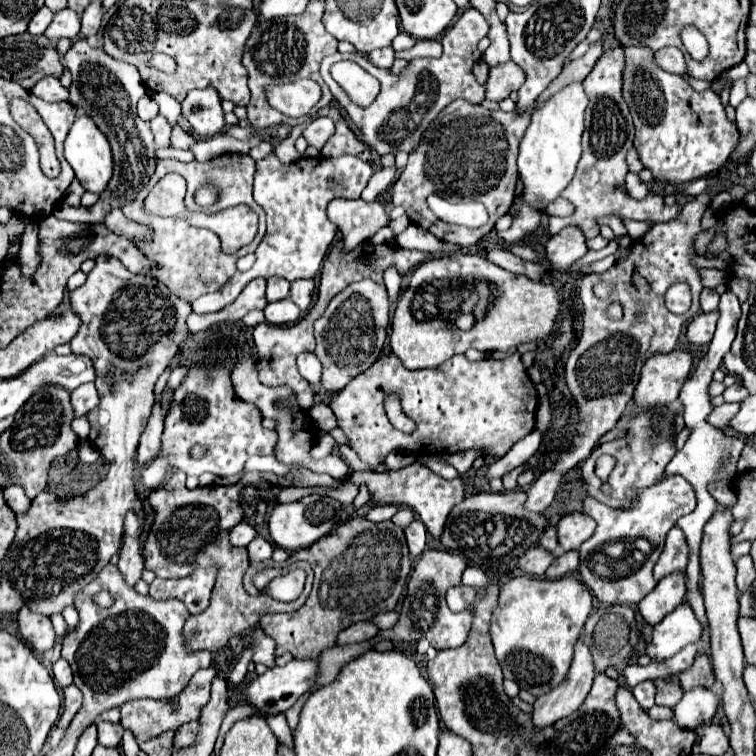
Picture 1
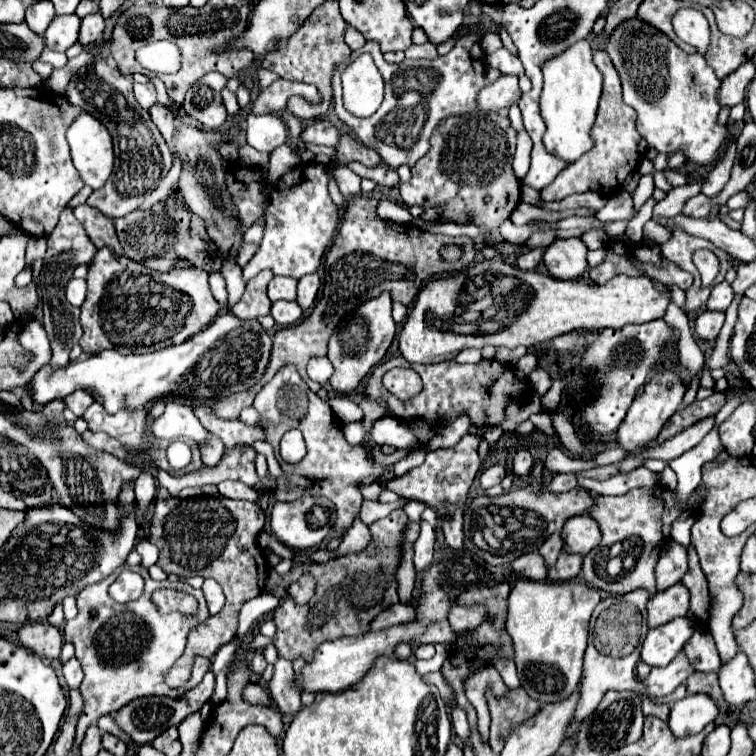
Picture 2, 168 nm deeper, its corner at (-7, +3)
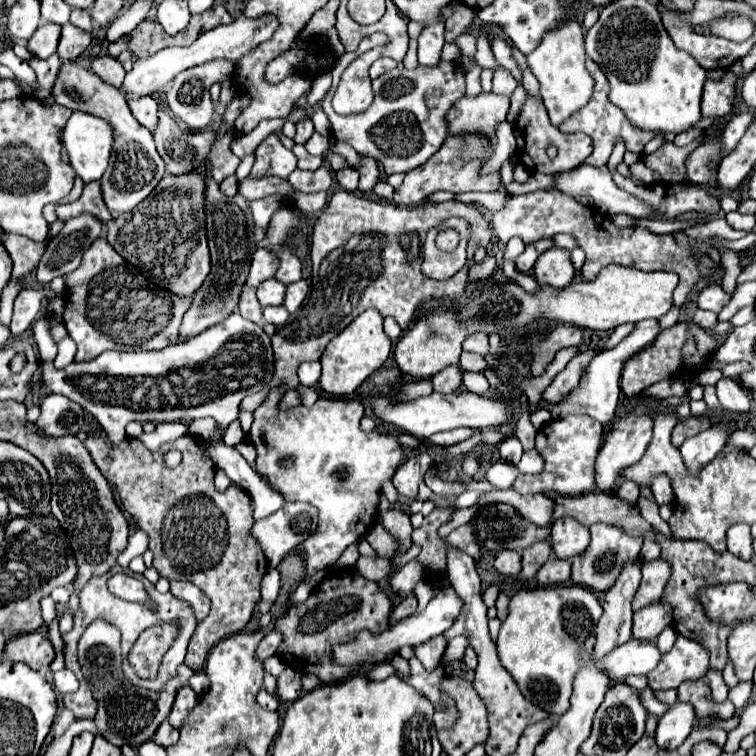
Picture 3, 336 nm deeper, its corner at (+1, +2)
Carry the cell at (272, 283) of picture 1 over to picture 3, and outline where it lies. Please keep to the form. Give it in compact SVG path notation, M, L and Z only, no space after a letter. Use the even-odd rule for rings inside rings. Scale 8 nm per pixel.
M266 279L264 283L260 283L258 287L258 301L262 307L268 307L268 305L282 305L284 301L284 291L286 291L286 285L280 283L278 279Z

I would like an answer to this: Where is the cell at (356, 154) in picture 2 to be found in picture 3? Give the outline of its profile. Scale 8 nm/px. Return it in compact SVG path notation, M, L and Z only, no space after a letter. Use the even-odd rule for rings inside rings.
M362 157L362 163L358 167L360 171L360 181L358 181L358 191L368 193L372 191L372 187L378 183L380 179L380 171L378 171L378 163L370 157Z

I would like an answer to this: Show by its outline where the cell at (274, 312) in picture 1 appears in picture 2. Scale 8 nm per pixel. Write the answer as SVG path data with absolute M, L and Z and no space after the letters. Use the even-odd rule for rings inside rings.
M280 300L280 302L272 304L272 312L270 314L276 320L276 324L290 326L290 324L296 324L302 318L302 308L296 302Z

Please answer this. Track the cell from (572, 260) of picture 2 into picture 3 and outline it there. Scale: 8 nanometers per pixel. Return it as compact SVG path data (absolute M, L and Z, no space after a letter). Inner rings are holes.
M552 247L542 253L534 265L534 279L538 285L566 287L574 277L574 267L570 263L570 253L566 249Z

